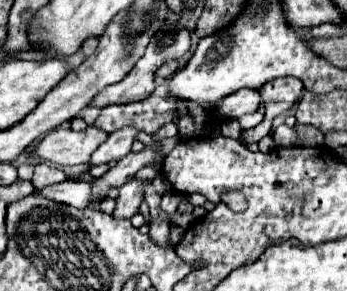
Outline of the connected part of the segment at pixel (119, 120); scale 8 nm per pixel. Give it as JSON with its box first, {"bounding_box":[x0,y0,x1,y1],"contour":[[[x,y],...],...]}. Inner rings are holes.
{"bounding_box":[95,94,179,134],"contour":[[[151,94],[141,102],[115,104],[103,108],[95,120],[95,126],[99,130],[105,130],[107,134],[113,134],[123,126],[133,126],[141,132],[157,134],[167,122],[173,122],[177,118],[179,108],[175,104],[169,104],[165,98],[157,94]]]}

